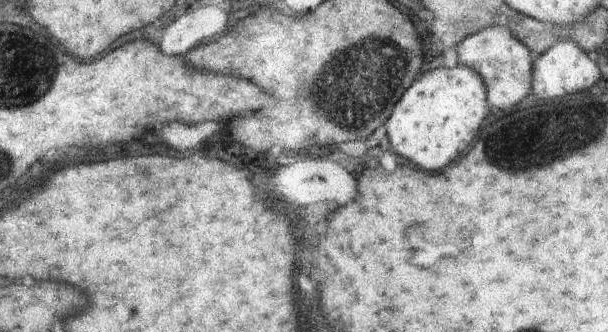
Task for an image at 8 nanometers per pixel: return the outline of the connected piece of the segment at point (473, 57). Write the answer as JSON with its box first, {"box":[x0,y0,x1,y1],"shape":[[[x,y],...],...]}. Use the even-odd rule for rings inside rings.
{"box":[457,27,534,110],"shape":[[[486,27],[457,46],[458,62],[472,67],[486,85],[487,101],[498,110],[510,110],[530,94],[534,54],[506,27]]]}

